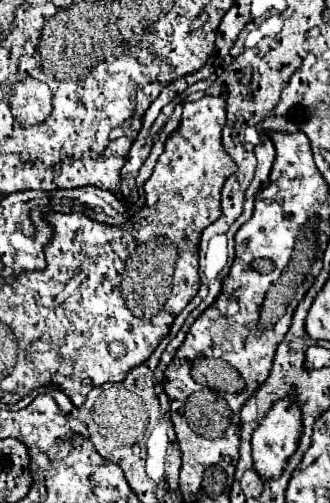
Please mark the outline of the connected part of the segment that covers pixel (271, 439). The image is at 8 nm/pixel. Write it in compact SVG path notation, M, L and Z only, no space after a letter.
M291 390L283 400L275 402L271 406L271 410L265 414L265 418L259 422L259 426L253 432L253 438L251 438L253 460L255 460L253 468L257 470L257 474L261 478L277 478L277 474L281 474L287 458L297 448L297 434L301 434L303 426L297 418L294 401L295 392Z

